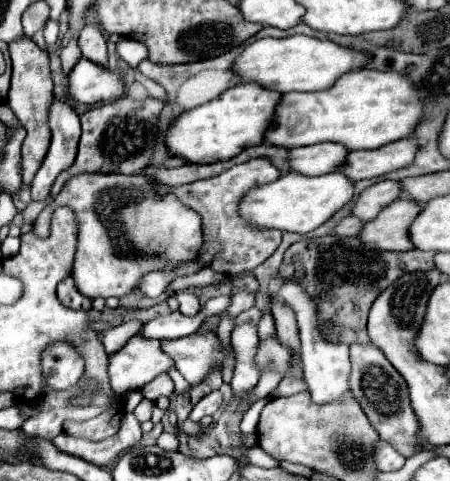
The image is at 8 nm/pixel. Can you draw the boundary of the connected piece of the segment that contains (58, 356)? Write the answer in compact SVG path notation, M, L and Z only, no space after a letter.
M52 344L42 354L44 378L54 390L76 386L84 374L84 360L70 344Z

